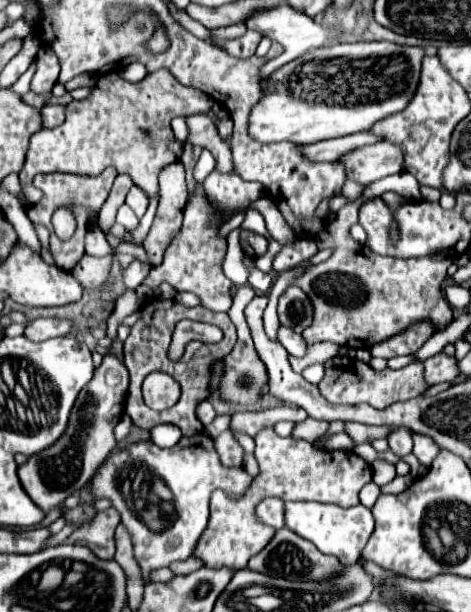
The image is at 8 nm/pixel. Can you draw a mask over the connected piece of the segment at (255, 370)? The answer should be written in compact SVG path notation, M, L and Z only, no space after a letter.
M246 284L246 286L240 286L234 294L234 302L232 302L232 308L228 310L228 316L230 320L234 322L236 330L238 330L238 342L234 346L234 350L222 360L224 364L224 374L220 378L220 398L228 404L242 404L242 406L250 406L250 404L258 404L262 400L262 396L266 394L268 390L268 372L266 372L266 366L264 362L260 360L256 348L254 348L254 342L252 342L252 336L250 336L250 330L248 330L248 324L244 320L244 308L246 304L256 296L256 292Z

